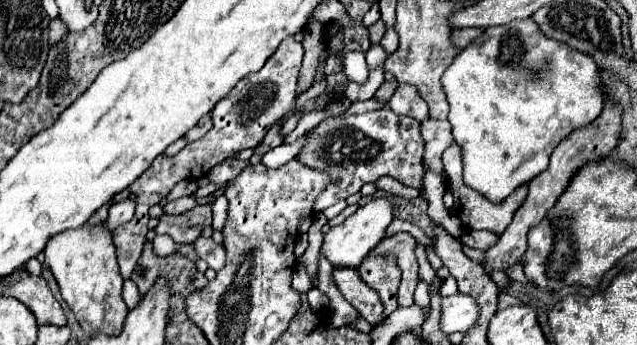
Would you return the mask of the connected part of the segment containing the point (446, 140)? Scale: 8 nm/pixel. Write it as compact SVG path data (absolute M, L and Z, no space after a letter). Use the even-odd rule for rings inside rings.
M427 117L421 123L419 131L421 131L421 137L425 141L425 167L427 167L427 171L433 171L433 173L441 175L443 173L441 155L453 143L451 123L447 119L439 121L439 119Z

